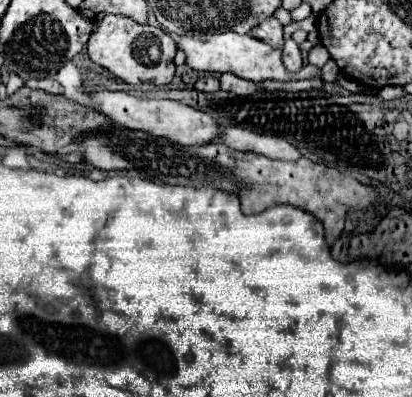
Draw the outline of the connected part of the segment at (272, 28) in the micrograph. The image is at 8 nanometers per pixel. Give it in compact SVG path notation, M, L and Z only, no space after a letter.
M269 17L263 23L259 23L257 27L253 27L251 35L269 43L271 47L281 47L283 45L283 25L275 17Z

